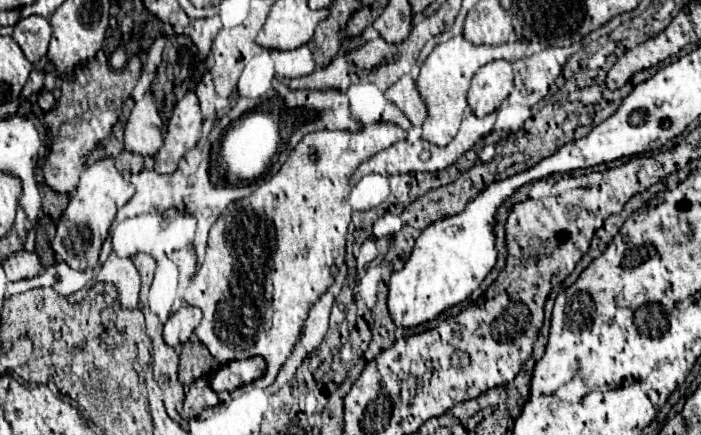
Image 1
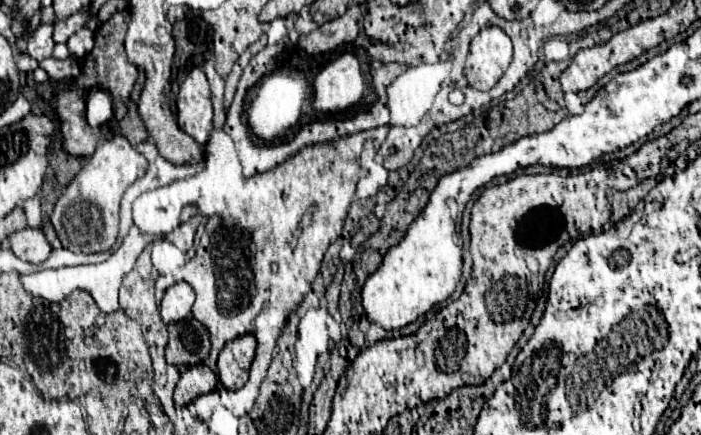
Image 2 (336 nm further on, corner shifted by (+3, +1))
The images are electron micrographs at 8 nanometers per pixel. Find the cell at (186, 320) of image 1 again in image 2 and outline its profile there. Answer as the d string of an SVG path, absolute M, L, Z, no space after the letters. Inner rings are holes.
M180 281L166 289L164 299L160 303L160 315L164 323L176 323L190 315L194 305L194 291L188 283Z

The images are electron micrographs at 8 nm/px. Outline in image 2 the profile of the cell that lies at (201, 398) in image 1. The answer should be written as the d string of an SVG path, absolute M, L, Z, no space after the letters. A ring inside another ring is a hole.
M198 363L198 367L184 369L180 375L180 381L176 383L176 391L174 391L176 407L188 405L198 395L206 395L214 391L216 383L218 383L218 377L204 363Z

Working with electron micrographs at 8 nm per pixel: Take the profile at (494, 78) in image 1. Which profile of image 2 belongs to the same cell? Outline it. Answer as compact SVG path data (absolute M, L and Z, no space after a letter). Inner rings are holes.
M484 27L470 43L464 75L474 89L488 91L512 61L512 41L502 27Z

